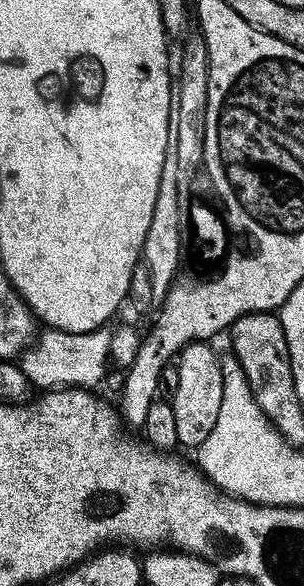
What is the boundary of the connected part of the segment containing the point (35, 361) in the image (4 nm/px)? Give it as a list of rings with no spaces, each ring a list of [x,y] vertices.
[[[103,326],[98,331],[87,333],[67,333],[66,331],[53,331],[50,334],[49,344],[45,347],[45,356],[40,353],[43,349],[40,342],[34,342],[25,348],[19,356],[21,372],[29,378],[34,388],[46,386],[45,371],[49,374],[50,384],[61,387],[79,387],[82,389],[96,388],[96,383],[105,375],[105,366],[110,366],[109,350],[113,341],[113,331]]]

